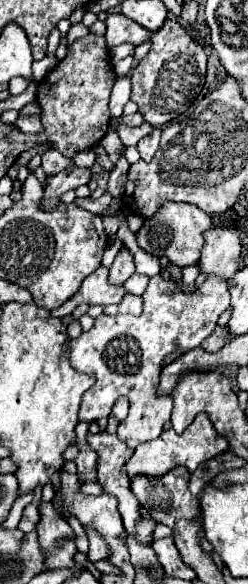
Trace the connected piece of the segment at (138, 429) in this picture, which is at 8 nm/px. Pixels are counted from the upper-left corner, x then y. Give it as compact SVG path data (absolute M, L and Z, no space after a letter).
M154 275L150 279L150 285L144 293L144 313L140 317L132 315L106 315L102 313L100 317L94 319L94 327L86 333L82 333L78 339L70 339L70 363L76 367L76 371L82 373L92 373L96 375L96 383L92 389L88 389L82 397L80 405L80 421L96 421L98 417L106 417L114 405L114 401L122 395L130 399L130 415L134 417L134 429L132 421L124 421L124 425L118 429L118 437L128 443L128 447L136 449L140 443L156 439L162 433L162 427L166 421L170 421L170 407L172 399L170 397L156 397L156 387L160 381L160 363L166 355L170 355L176 349L190 351L194 347L200 347L200 343L216 329L218 317L228 309L228 281L222 277L208 277L194 293L186 295L182 293L180 285L172 279L162 279L162 275Z

